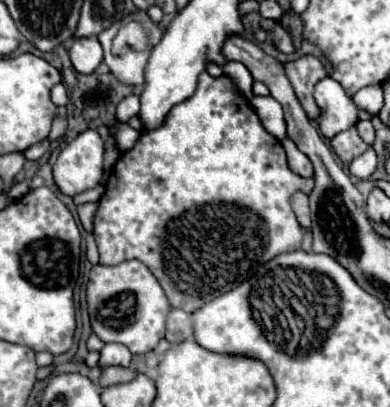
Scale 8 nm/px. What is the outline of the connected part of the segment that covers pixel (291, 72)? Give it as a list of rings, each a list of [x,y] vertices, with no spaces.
[[[305,54],[301,58],[305,58],[305,60],[285,62],[283,66],[285,66],[285,74],[293,84],[293,90],[297,94],[307,118],[315,120],[319,116],[319,108],[313,98],[313,91],[319,80],[329,76],[329,70],[327,70],[325,62],[321,62],[319,58],[315,58],[311,54]]]

